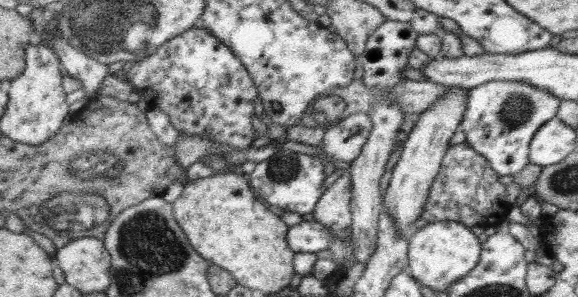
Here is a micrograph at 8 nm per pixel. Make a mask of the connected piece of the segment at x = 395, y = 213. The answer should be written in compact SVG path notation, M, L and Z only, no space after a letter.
M450 86L446 94L441 94L428 110L419 114L419 119L403 142L402 153L393 167L390 184L383 194L383 206L393 216L395 226L401 234L409 235L414 222L421 217L428 192L442 166L442 159L450 146L450 138L459 129L464 111L467 107L467 98L470 88Z

